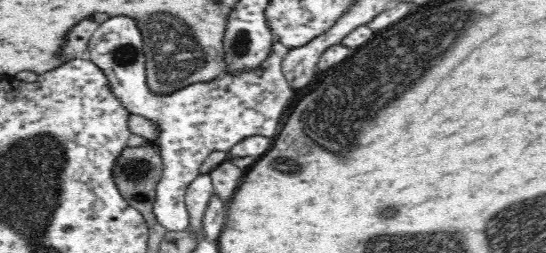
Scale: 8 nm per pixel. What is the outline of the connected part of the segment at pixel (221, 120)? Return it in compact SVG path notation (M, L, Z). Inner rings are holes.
M112 16L101 23L89 40L87 57L101 71L107 75L111 82L111 91L118 101L133 114L140 114L149 121L153 121L161 127L160 137L153 141L158 153L161 155L164 167L161 180L157 183L156 200L153 203L153 212L157 221L168 231L182 231L189 224L189 213L185 206L185 194L189 184L202 172L209 168L210 154L215 150L228 152L244 138L258 134L267 138L275 138L279 122L282 122L285 112L285 102L289 106L291 98L295 96L295 90L287 83L281 62L277 54L271 53L269 60L265 60L263 66L255 72L247 72L241 76L225 76L219 79L205 82L205 84L193 84L173 92L169 96L158 96L148 87L146 81L146 57L144 55L144 40L137 26L136 20L130 16Z

